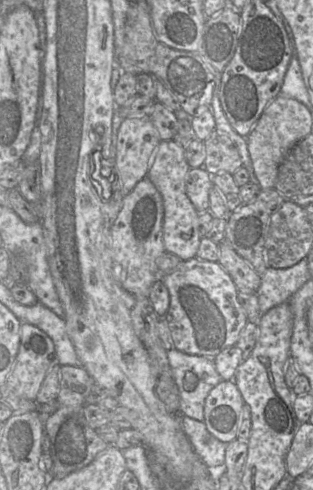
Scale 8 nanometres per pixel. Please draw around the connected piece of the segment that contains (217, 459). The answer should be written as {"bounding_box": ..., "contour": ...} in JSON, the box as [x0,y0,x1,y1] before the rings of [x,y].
{"bounding_box":[180,415,227,467],"contour":[[[182,415],[180,424],[195,453],[208,467],[221,466],[225,463],[227,443],[214,437],[203,421]]]}

